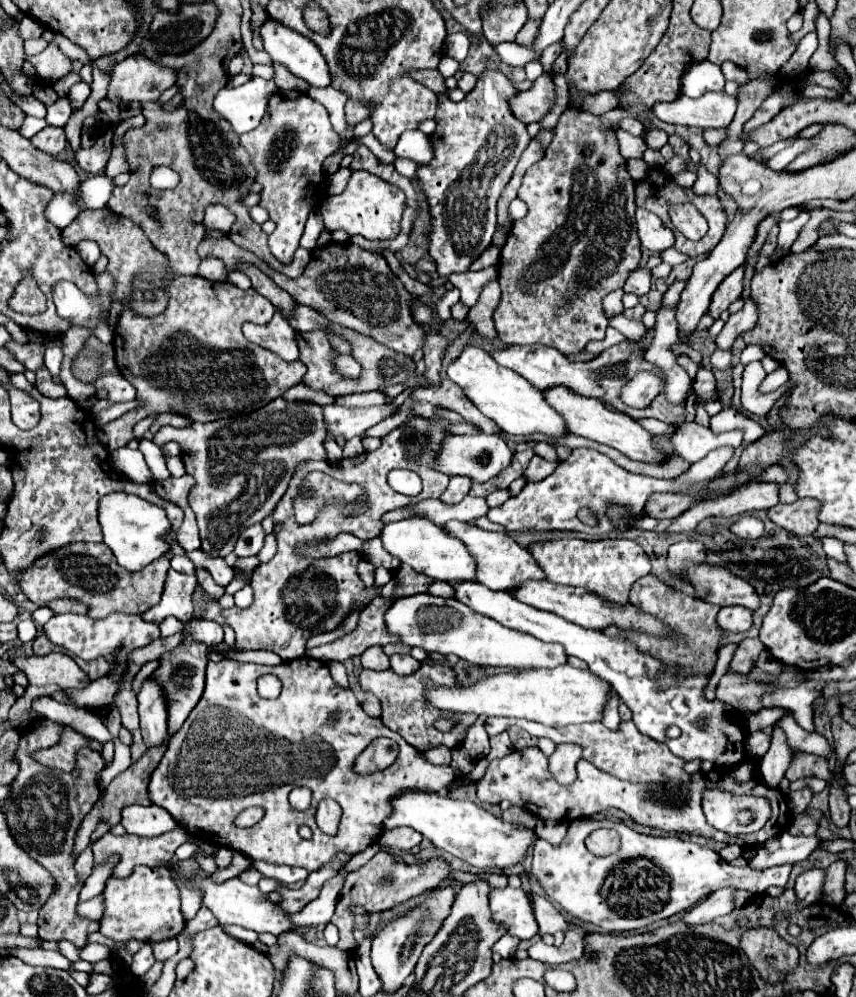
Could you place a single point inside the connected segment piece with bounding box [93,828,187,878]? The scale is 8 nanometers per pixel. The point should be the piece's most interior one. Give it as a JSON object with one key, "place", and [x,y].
{"place":[134,850]}

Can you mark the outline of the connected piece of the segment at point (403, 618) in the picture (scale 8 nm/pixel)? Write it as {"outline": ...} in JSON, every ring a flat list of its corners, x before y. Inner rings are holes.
{"outline":[[415,594,397,600,385,614,387,630,399,634,401,642,411,648,419,646,429,652,457,654,459,658,479,666,505,666,505,668,555,668,567,662,567,654,559,644,545,644,531,634,509,630,487,616,475,614,471,608,457,600,445,600,431,594]]}

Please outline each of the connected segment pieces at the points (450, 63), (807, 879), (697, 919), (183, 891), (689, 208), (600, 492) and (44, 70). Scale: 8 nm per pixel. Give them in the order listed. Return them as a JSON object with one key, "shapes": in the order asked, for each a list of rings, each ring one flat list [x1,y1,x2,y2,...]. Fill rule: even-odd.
{"shapes":[[[443,55,437,69,446,79,455,75,455,73,459,70,459,63,453,58,445,57,445,55]],[[809,870,797,878,795,894,797,894,797,904,801,908,819,900,819,894,823,888,823,878,825,878,825,870]],[[723,888,719,892,713,892,709,898,699,902,695,908,687,910,683,916,683,922,689,926,697,924,707,924,723,914,729,914,733,910,733,888]],[[181,886,179,896,181,896,181,912,185,916,185,920,195,918,197,910,201,908,199,890,191,890,191,886]],[[677,204,669,208,669,216,673,226,683,232,689,240,699,240,707,234,707,220,693,204]],[[731,446,711,450,703,460,695,462,689,468,689,472,685,472,683,476,679,476,675,480,659,480,659,478,651,478,651,476,631,474,631,472,623,470,611,458,607,458,605,454,597,452,597,450,576,448,565,462,559,462,559,466,555,468,555,472,551,476,547,476,541,482,527,484,521,490,519,496,509,498,503,506,491,508,487,512,487,518,491,522,497,522,497,524,505,526,505,530,509,530,509,532,573,530,573,532,585,532,589,536,599,536,599,538,609,536,609,534,621,534,625,528,615,528,613,526,611,518,607,516,609,506,621,506,621,508,629,510,629,514,639,516,639,512,643,512,643,506,645,506,645,502,651,494,655,494,655,492,675,492,685,484,703,482,707,478,717,476,723,470,723,466,731,460,733,452,735,452,735,448,731,448],[583,506,597,512,597,516,599,516,597,526,593,526,593,528,585,526,577,518,577,510,583,508]],[[49,44,37,56,25,56,25,60,33,64,37,72,37,82,41,86,53,86,57,80,61,80,73,70,73,62,55,44]]]}

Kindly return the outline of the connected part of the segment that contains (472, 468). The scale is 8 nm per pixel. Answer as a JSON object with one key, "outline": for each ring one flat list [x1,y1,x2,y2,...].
{"outline":[[487,434,447,436,441,442,439,454,435,454,435,462,431,464,431,468,447,476,467,476,477,484,485,484,511,464,511,456,513,456,511,448,499,436,487,436]]}

